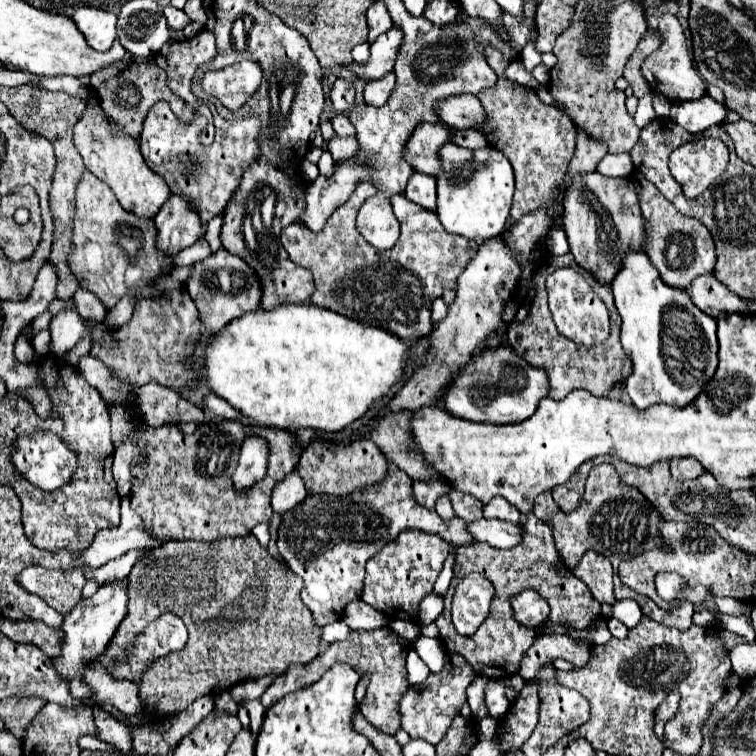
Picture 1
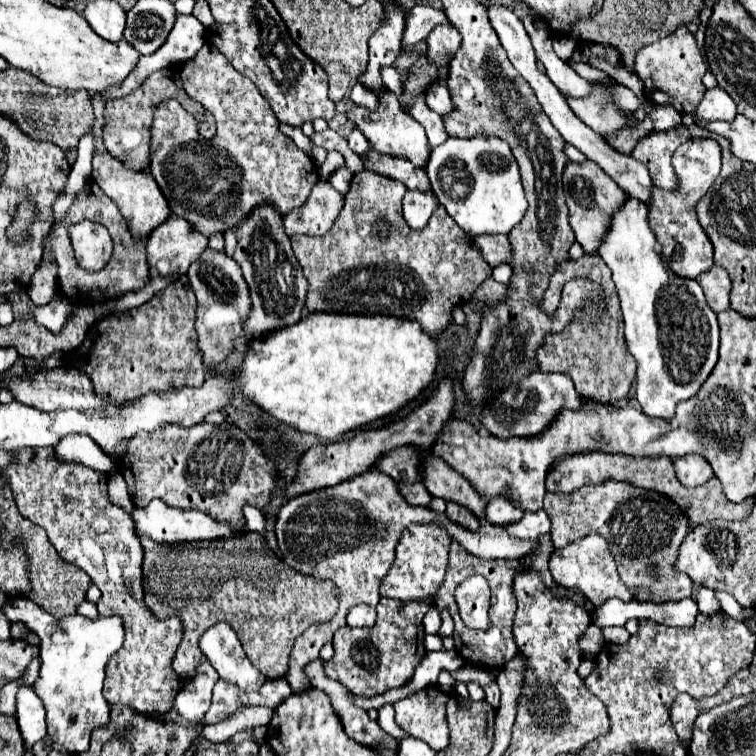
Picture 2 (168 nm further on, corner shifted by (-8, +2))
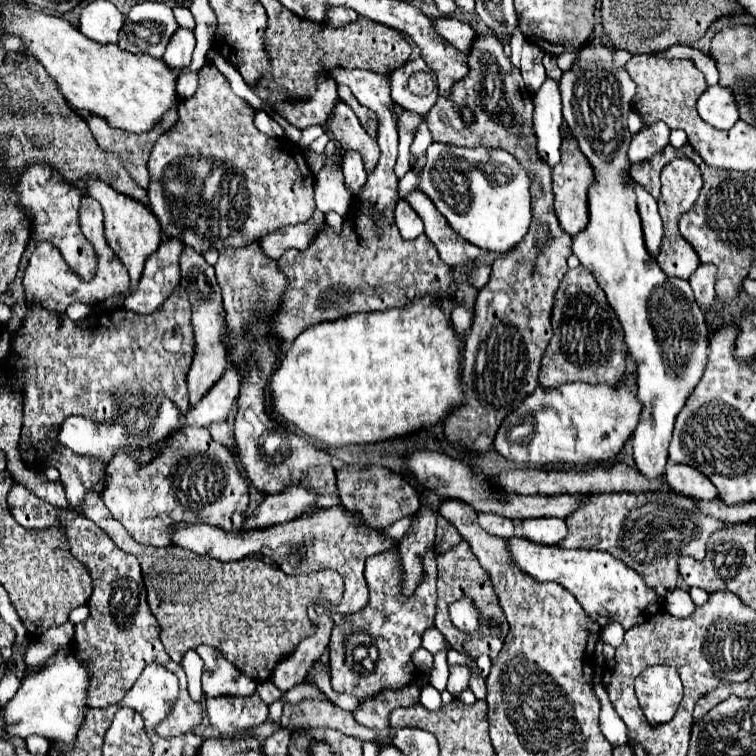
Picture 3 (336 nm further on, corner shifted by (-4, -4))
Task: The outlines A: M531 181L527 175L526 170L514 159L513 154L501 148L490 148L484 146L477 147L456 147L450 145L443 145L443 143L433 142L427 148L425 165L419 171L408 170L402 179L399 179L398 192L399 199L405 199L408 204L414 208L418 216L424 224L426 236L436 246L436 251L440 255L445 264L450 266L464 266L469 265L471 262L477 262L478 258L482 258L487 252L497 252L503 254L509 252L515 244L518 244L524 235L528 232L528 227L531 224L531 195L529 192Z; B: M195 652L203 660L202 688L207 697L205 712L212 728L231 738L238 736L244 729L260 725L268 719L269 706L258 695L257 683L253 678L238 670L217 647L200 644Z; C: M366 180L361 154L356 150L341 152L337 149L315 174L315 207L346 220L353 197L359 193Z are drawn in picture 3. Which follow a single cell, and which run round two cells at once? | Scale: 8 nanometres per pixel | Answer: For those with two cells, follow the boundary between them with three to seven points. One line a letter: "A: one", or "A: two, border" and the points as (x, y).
A: two, border (405, 198), (412, 189), (418, 189), (463, 239), (487, 251)
B: two, border (256, 692), (243, 696), (221, 695), (207, 697)
C: two, border (341, 152), (340, 164), (344, 185), (353, 196)

